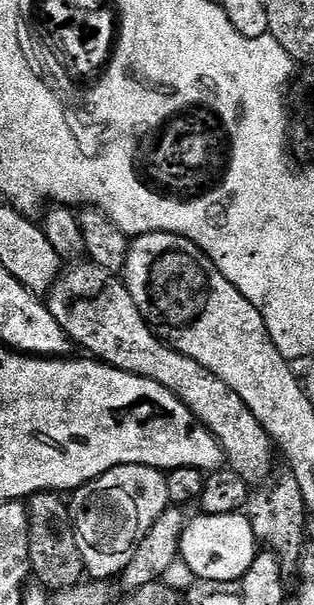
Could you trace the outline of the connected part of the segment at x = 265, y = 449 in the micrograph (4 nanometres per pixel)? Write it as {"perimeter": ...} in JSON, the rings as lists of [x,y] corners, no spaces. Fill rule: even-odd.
{"perimeter":[[[87,260],[81,261],[79,264],[69,265],[61,273],[60,279],[48,291],[46,305],[54,316],[54,320],[58,320],[58,324],[62,324],[66,336],[71,338],[79,349],[81,346],[82,349],[89,350],[89,352],[84,352],[91,355],[93,359],[103,362],[105,366],[124,370],[127,374],[137,374],[162,384],[162,388],[166,388],[172,393],[196,417],[196,421],[215,436],[224,453],[225,463],[244,482],[259,484],[268,477],[273,469],[272,454],[274,455],[274,447],[272,439],[262,428],[262,424],[258,424],[254,412],[250,412],[250,408],[246,408],[242,398],[231,390],[225,382],[218,380],[218,376],[214,376],[214,372],[210,372],[206,368],[202,368],[202,364],[182,356],[171,346],[164,345],[157,338],[148,321],[138,312],[138,306],[134,304],[130,292],[117,275],[108,274]]]}

